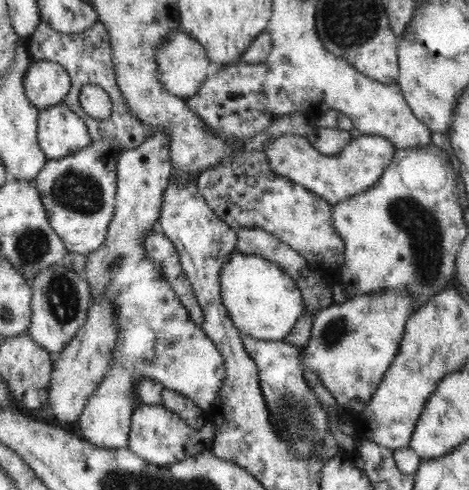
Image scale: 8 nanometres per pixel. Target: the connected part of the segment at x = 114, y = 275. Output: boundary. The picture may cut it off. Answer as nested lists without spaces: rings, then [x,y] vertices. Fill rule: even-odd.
[[[157,132],[137,150],[126,150],[118,156],[116,209],[103,246],[87,255],[85,280],[89,283],[91,298],[107,297],[115,305],[115,315],[119,321],[109,372],[101,380],[101,384],[97,386],[78,418],[80,436],[99,448],[128,448],[129,425],[135,408],[133,398],[137,395],[136,387],[141,379],[161,382],[165,389],[177,391],[194,400],[198,404],[198,410],[207,416],[225,378],[225,361],[222,354],[202,328],[192,321],[186,308],[168,285],[167,279],[163,277],[160,266],[153,262],[152,258],[148,258],[144,249],[146,234],[158,225],[162,196],[172,172],[169,147],[170,136],[166,132]]]

